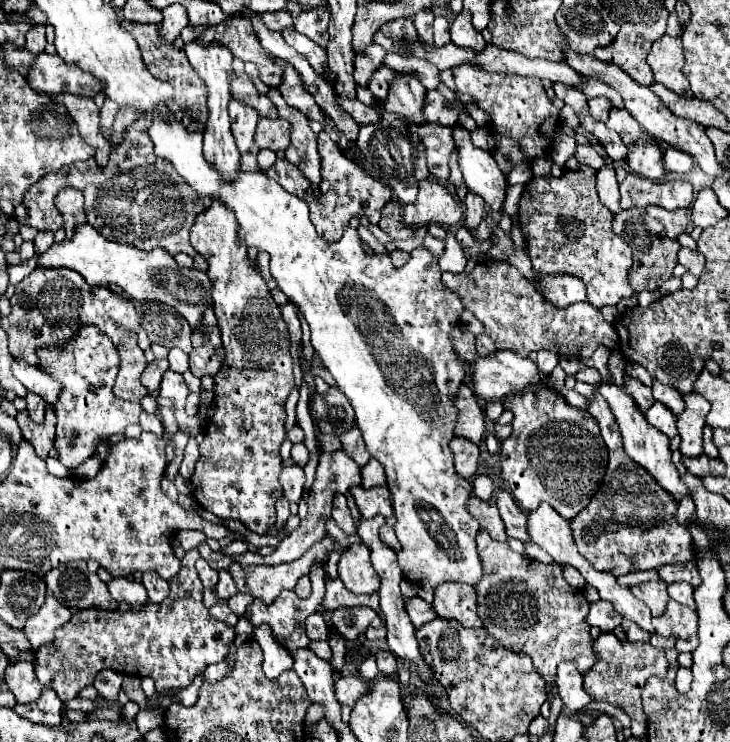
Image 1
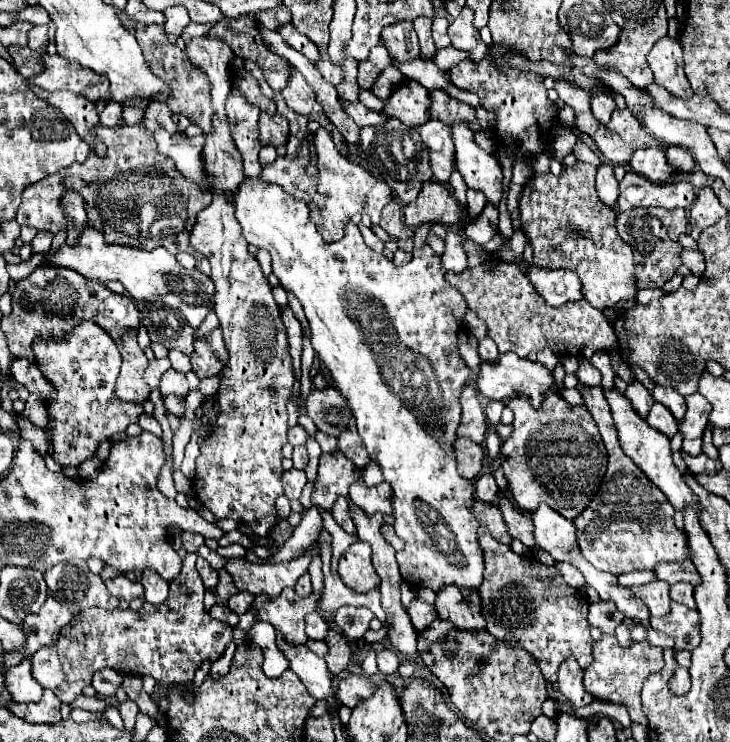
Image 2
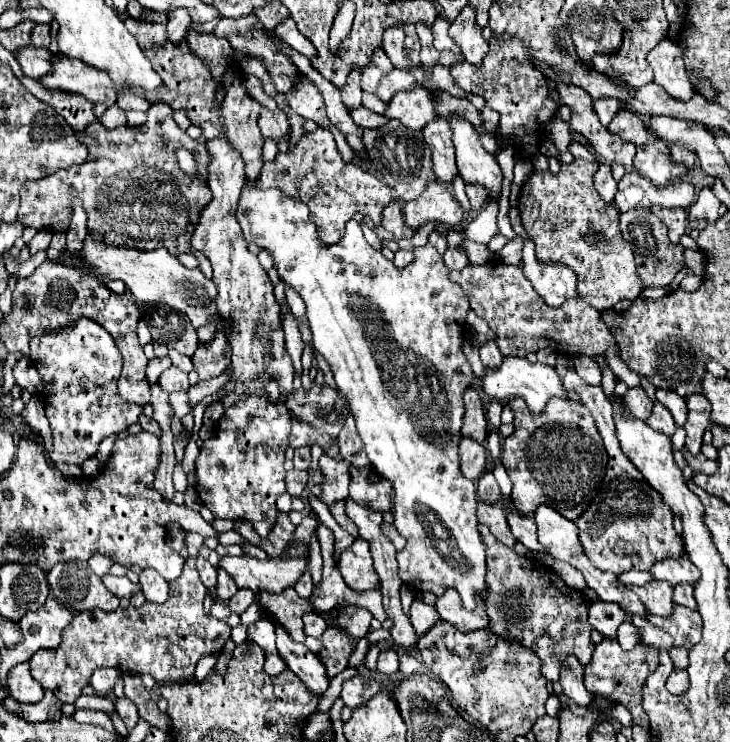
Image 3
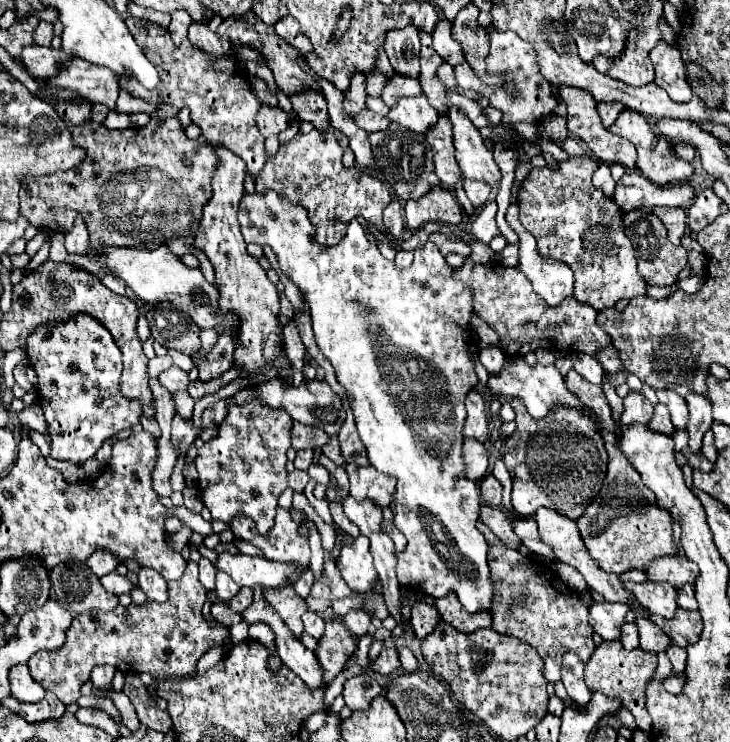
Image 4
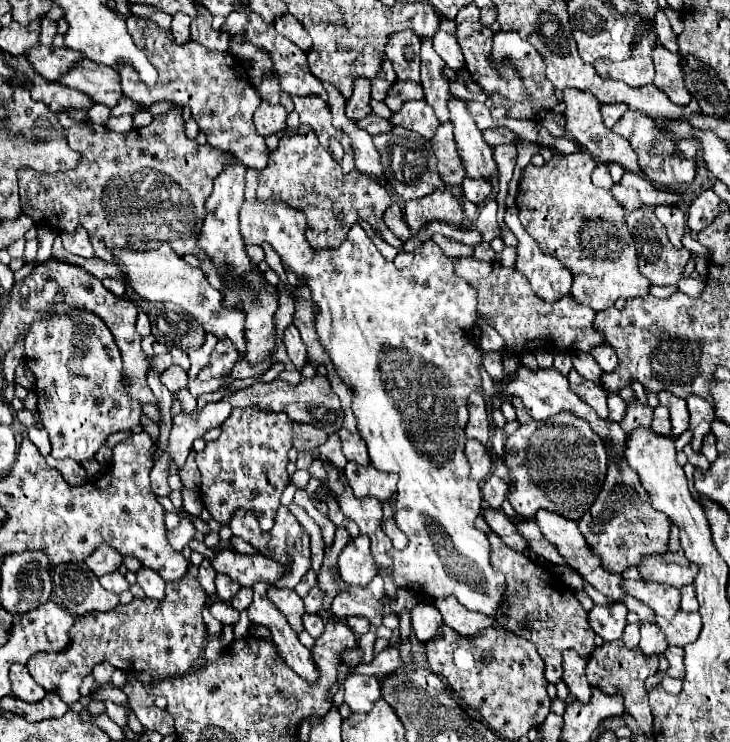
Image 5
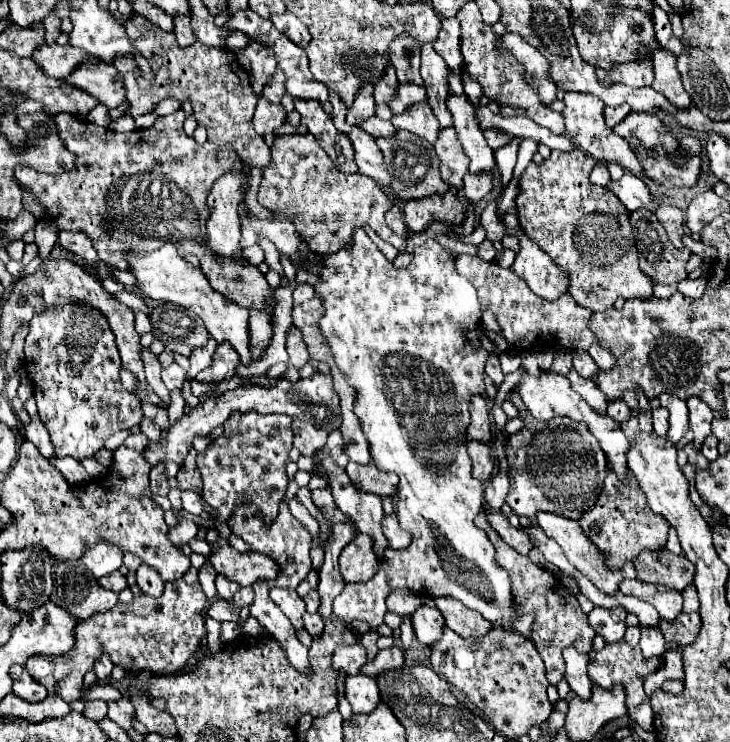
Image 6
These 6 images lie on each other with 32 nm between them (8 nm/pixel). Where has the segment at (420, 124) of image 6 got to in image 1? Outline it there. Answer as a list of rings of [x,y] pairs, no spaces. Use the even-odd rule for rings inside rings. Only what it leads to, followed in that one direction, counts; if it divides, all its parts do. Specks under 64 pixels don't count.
[[[400,74],[390,88],[388,98],[384,100],[384,110],[390,114],[402,116],[408,124],[424,124],[424,100],[426,100],[426,88],[412,76],[412,74]]]

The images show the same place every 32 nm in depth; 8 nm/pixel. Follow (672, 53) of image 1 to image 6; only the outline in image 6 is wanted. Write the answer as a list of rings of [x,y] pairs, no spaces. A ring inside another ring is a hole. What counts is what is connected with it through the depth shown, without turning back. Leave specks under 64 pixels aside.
[[[666,50],[654,52],[654,56],[652,56],[652,64],[654,64],[652,88],[658,90],[662,96],[666,96],[672,106],[690,108],[690,96],[682,86],[678,68],[674,68],[674,60],[676,60],[676,56],[672,52],[666,52]]]

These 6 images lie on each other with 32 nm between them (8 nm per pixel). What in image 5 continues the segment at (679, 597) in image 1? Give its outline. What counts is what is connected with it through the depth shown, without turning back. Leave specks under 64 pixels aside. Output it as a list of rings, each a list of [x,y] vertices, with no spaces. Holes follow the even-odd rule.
[[[694,586],[682,588],[680,594],[682,594],[682,610],[684,610],[684,612],[694,612],[694,610],[698,610],[698,600],[696,600],[696,590],[694,590]]]

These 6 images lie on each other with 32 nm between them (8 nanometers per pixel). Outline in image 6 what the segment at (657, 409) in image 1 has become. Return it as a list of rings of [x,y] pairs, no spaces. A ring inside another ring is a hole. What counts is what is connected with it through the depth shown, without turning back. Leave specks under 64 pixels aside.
[[[664,408],[652,410],[652,418],[654,418],[654,434],[656,436],[666,436],[668,432],[668,416]]]

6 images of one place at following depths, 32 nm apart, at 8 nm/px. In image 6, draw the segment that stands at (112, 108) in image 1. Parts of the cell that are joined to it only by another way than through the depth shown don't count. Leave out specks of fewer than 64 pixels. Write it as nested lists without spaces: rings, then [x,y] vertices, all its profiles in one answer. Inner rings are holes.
[[[120,116],[118,120],[112,120],[110,122],[110,128],[114,132],[134,132],[136,126],[134,126],[134,120],[130,116]]]

